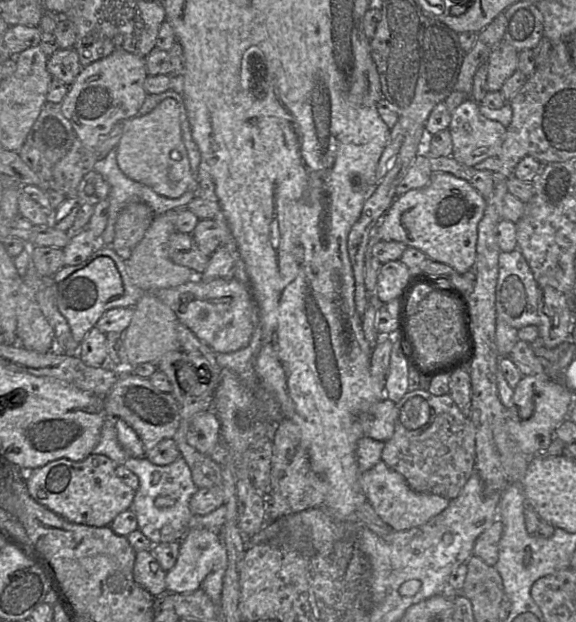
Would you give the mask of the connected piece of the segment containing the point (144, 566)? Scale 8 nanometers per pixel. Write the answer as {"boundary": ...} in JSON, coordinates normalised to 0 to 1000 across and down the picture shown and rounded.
{"boundary":[[[264,884],[238,887],[231,918],[233,932],[269,961],[290,953],[288,923]]]}

